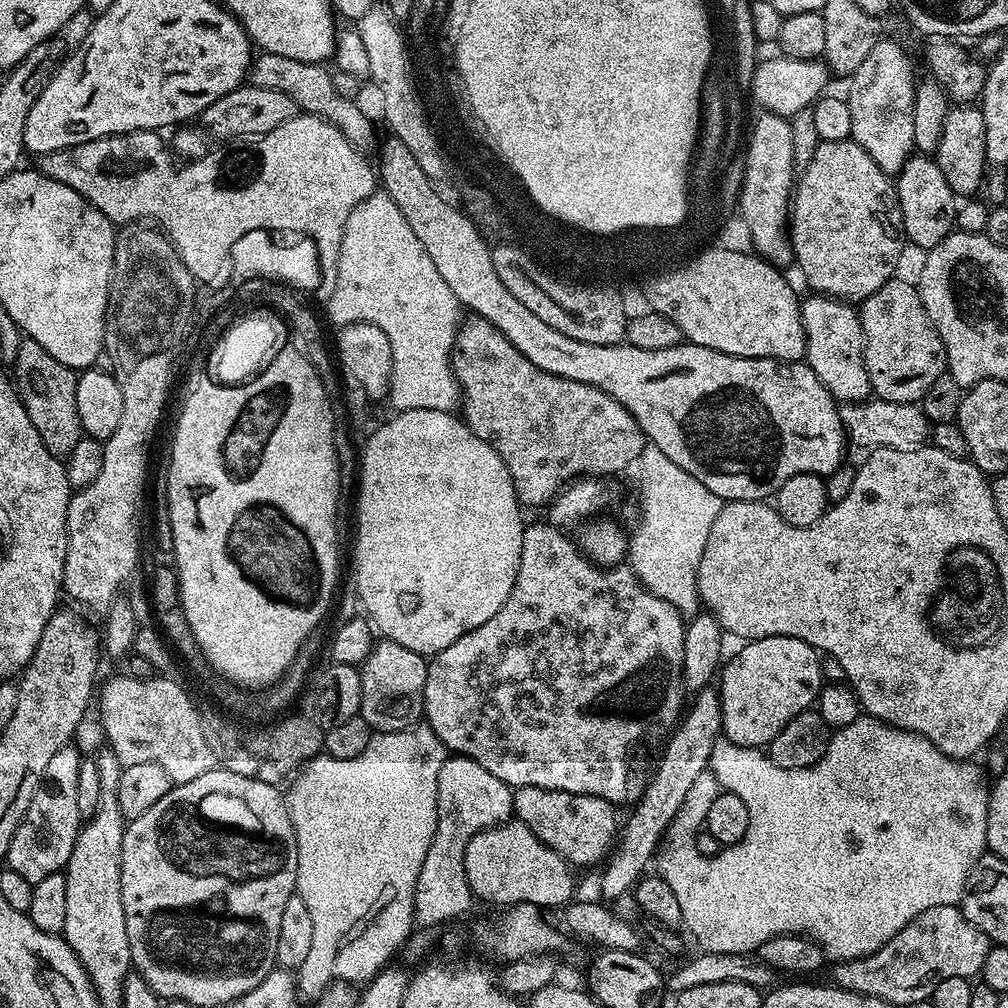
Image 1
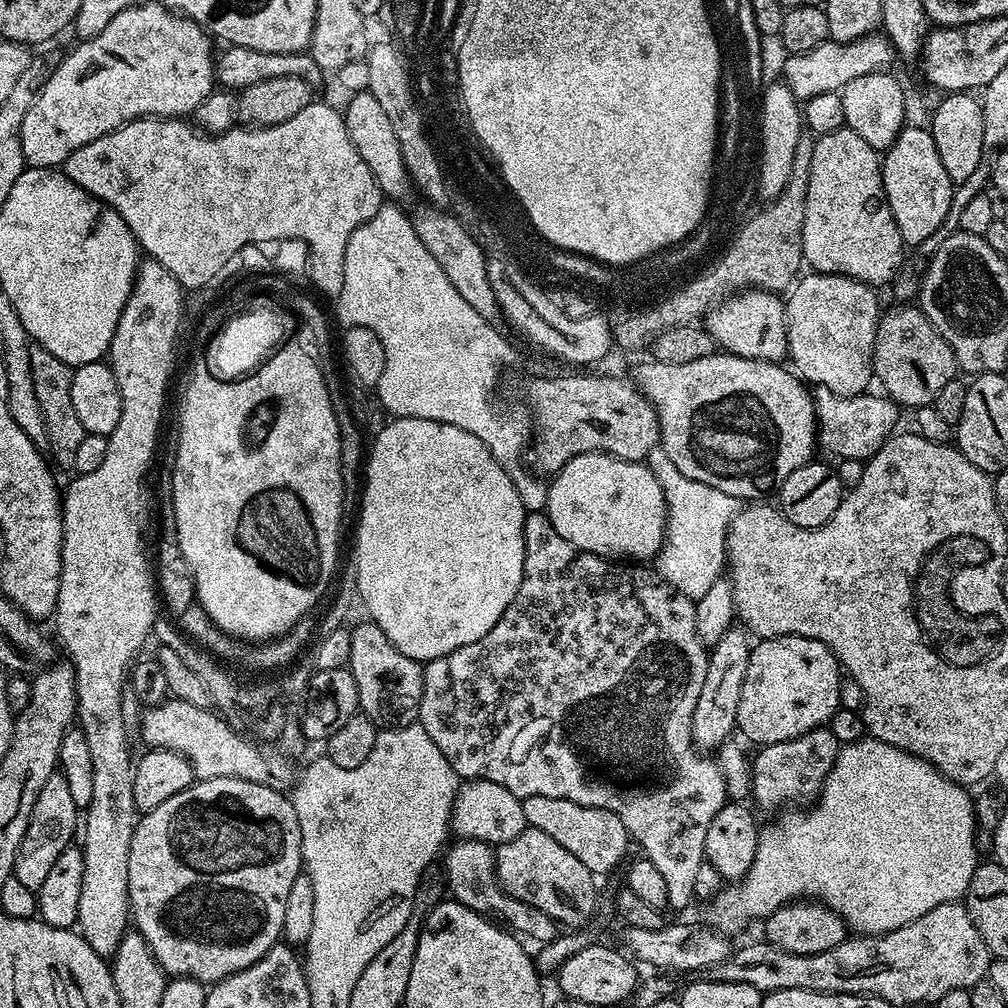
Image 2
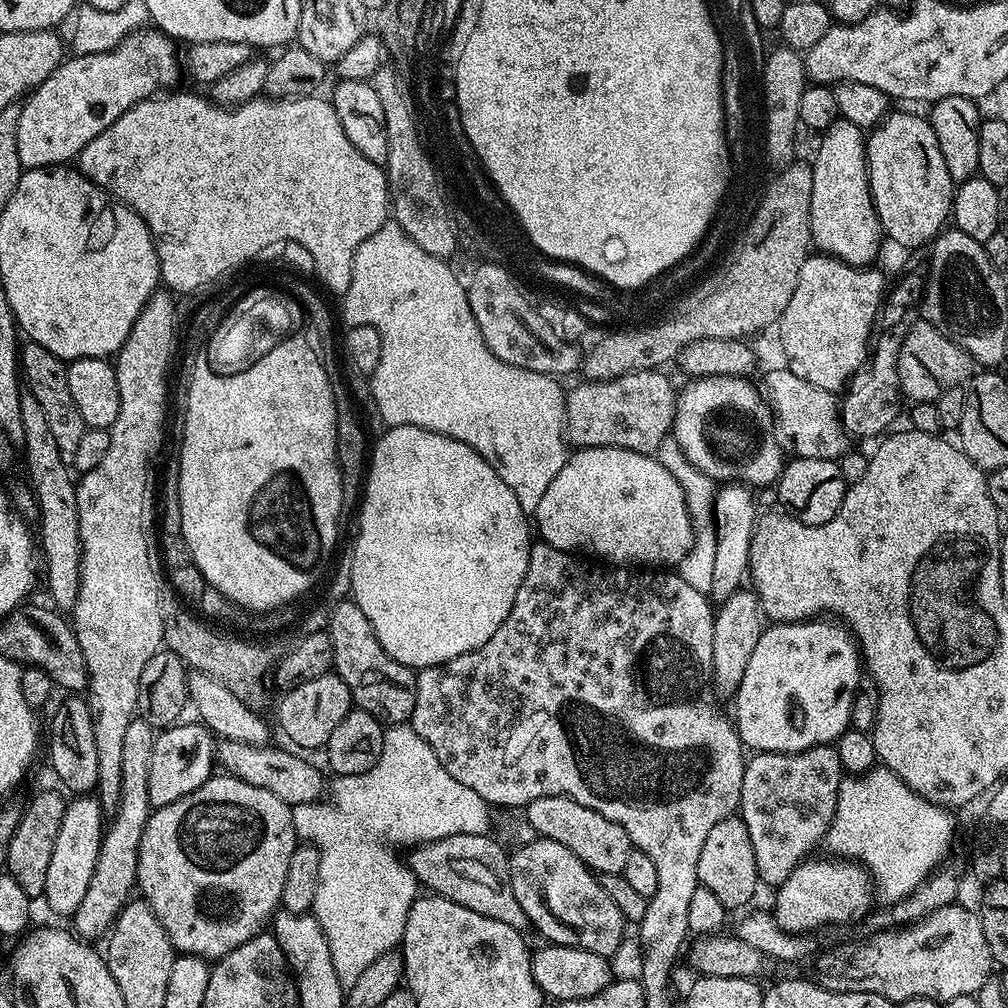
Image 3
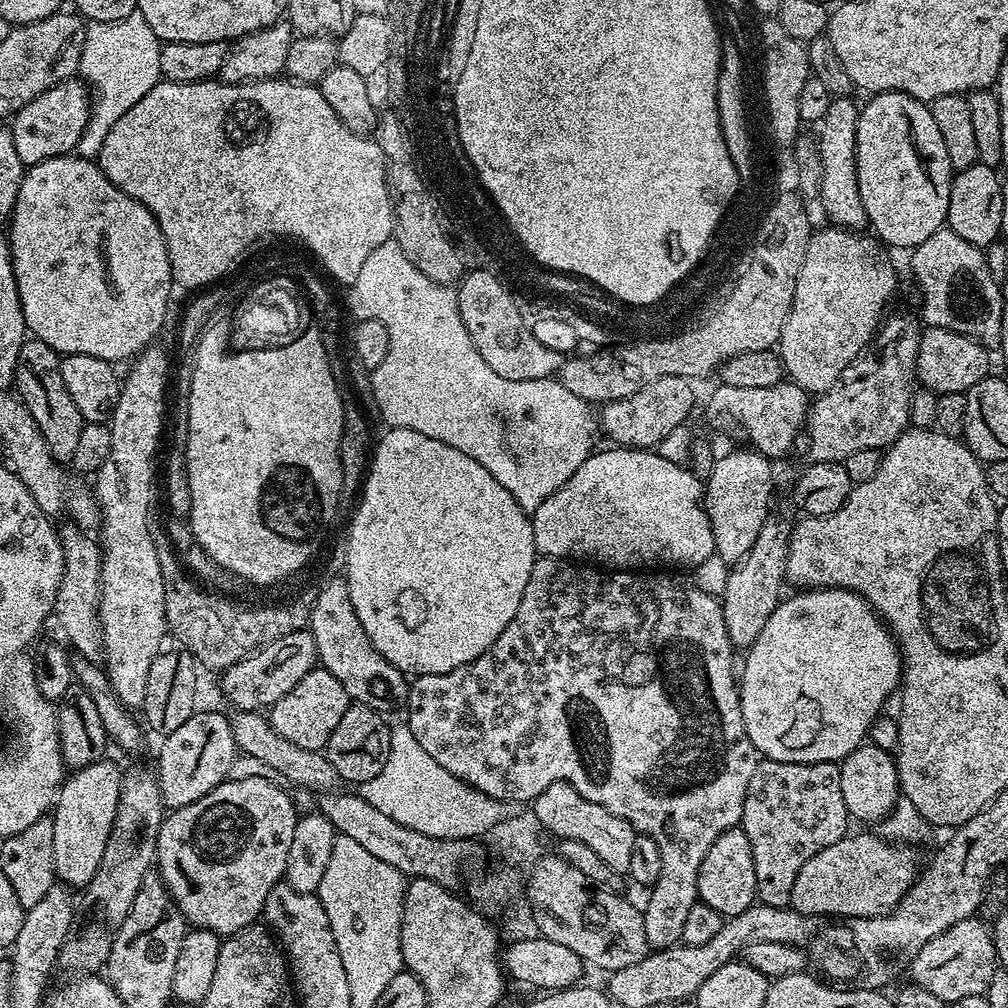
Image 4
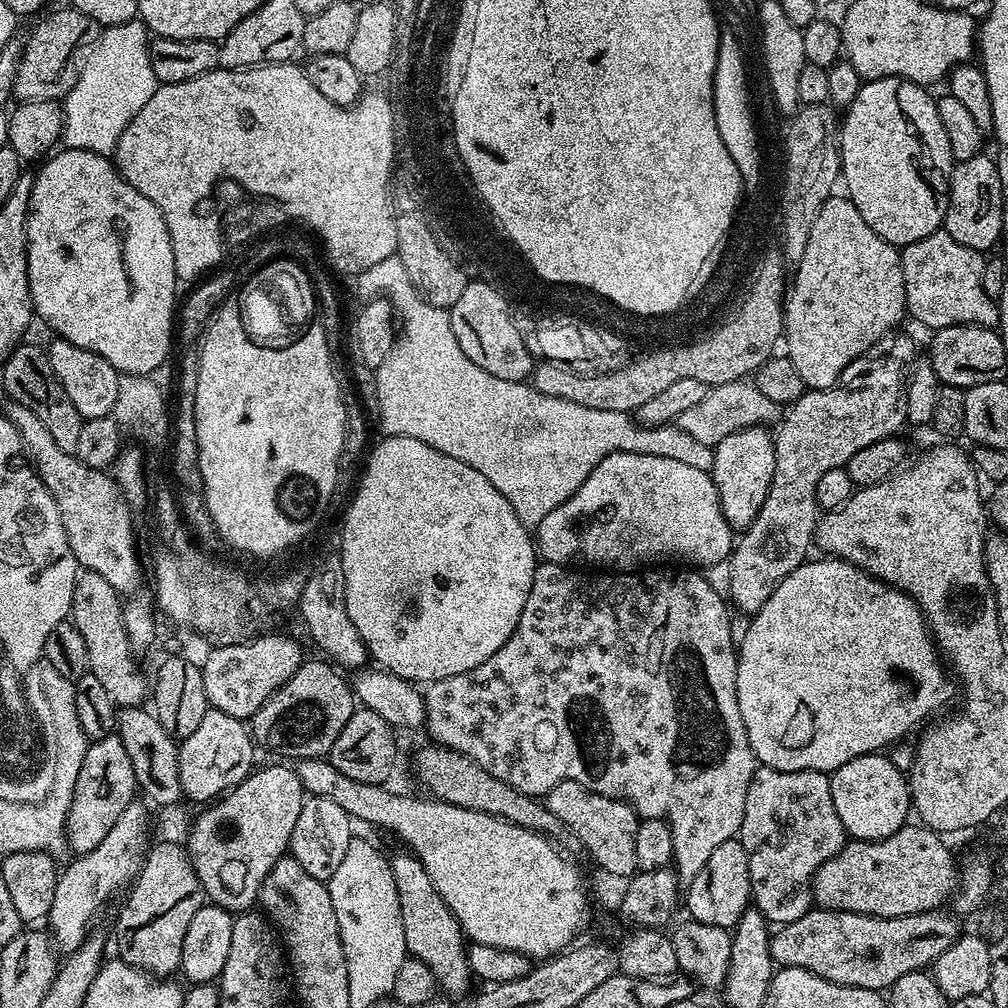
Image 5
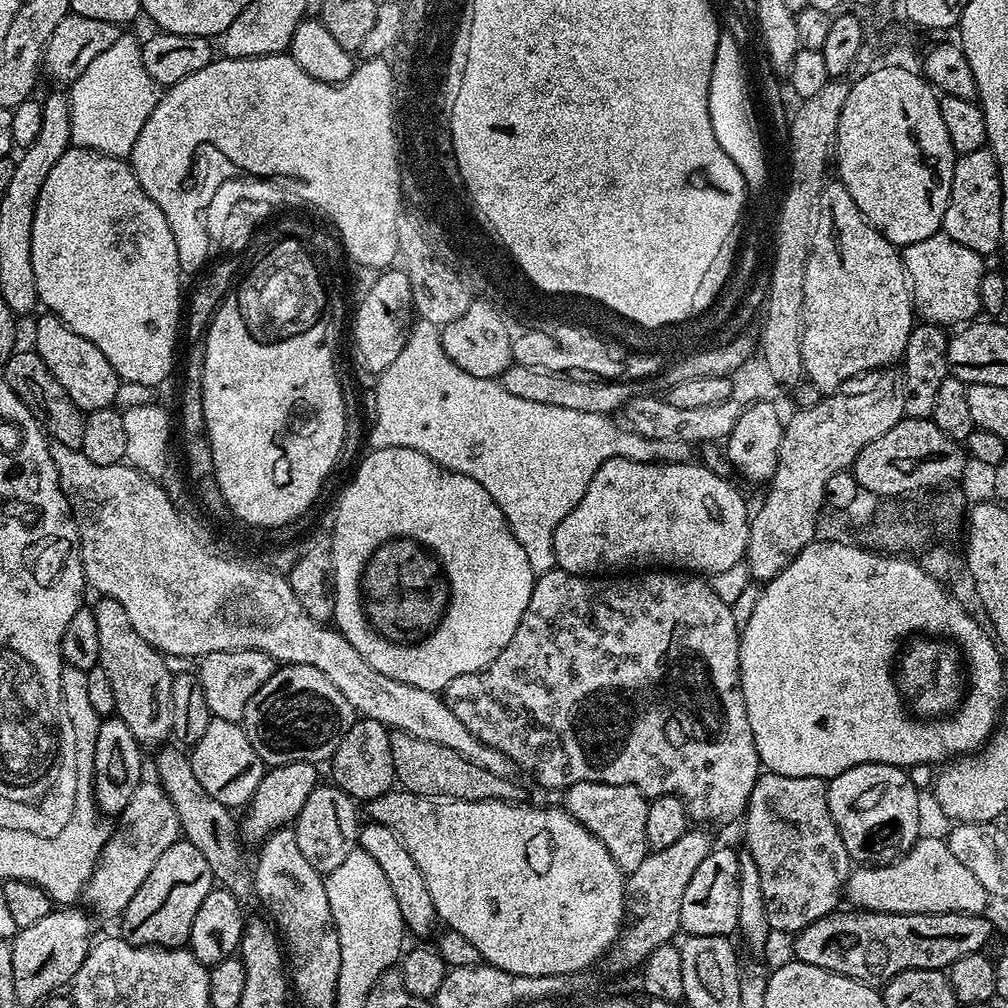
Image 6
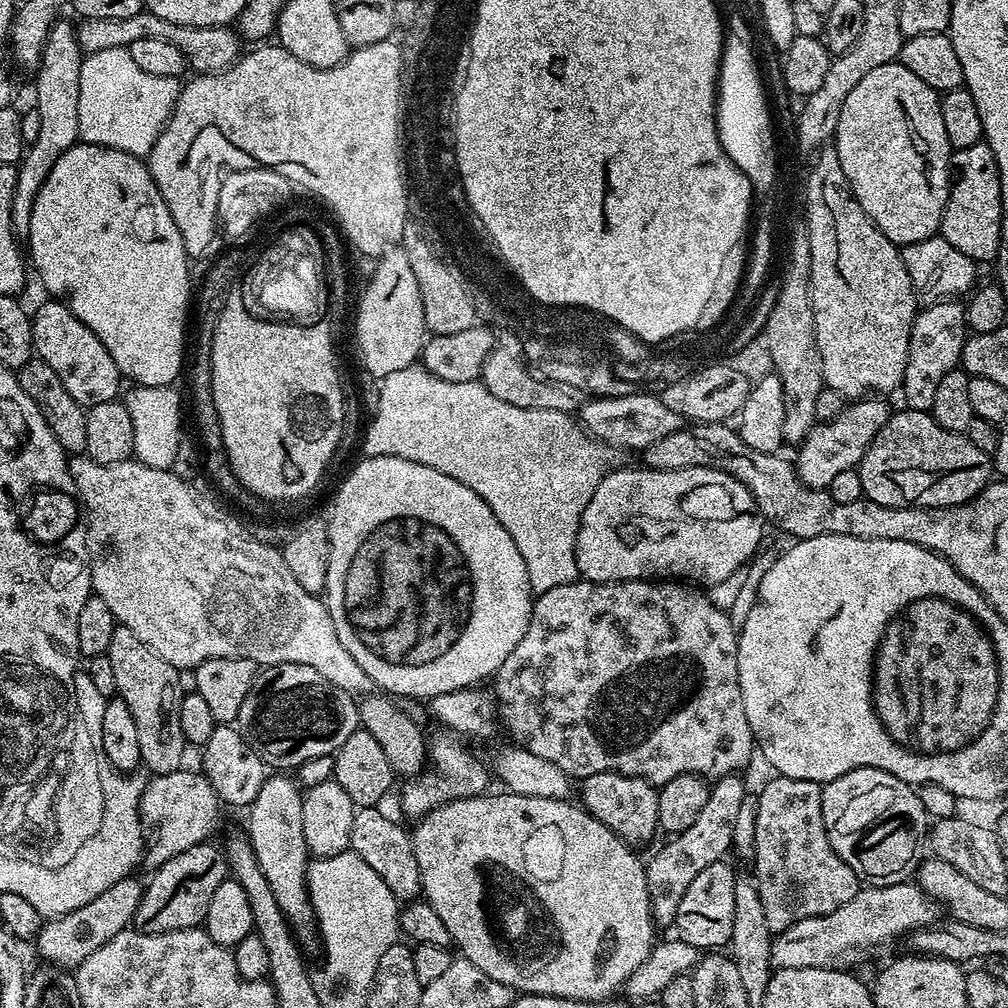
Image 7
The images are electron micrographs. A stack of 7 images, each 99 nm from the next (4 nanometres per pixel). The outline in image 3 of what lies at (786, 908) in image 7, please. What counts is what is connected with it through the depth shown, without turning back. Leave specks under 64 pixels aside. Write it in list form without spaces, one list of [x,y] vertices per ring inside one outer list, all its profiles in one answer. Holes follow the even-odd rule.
[[[819,744],[801,752],[756,752],[747,757],[742,774],[742,794],[738,815],[746,822],[754,846],[756,874],[761,885],[778,886],[786,882],[802,861],[809,859],[811,848],[820,848],[824,835],[836,816],[840,781],[846,773],[832,744]]]

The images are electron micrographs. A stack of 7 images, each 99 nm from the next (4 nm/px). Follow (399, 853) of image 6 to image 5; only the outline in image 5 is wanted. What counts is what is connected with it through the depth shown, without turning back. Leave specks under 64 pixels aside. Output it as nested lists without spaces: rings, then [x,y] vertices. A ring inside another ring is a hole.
[[[411,854],[392,856],[390,863],[394,874],[394,886],[398,890],[398,910],[402,914],[402,930],[406,938],[408,956],[426,962],[434,970],[434,978],[441,993],[460,996],[474,984],[472,970],[468,966],[466,937],[454,914],[442,902],[434,882],[426,874],[420,859]]]

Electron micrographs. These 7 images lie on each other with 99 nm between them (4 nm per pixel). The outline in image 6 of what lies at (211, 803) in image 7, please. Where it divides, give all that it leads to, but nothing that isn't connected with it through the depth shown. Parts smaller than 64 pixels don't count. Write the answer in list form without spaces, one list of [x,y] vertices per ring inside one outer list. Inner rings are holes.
[[[141,779],[130,802],[126,802],[123,812],[119,813],[120,825],[117,828],[115,825],[109,835],[106,846],[96,860],[96,869],[84,887],[82,900],[88,903],[87,911],[93,917],[123,917],[130,898],[138,894],[138,886],[142,886],[142,882],[146,882],[146,874],[154,870],[154,862],[158,862],[164,851],[170,850],[170,846],[181,839],[180,819],[170,798],[155,779],[148,779]]]

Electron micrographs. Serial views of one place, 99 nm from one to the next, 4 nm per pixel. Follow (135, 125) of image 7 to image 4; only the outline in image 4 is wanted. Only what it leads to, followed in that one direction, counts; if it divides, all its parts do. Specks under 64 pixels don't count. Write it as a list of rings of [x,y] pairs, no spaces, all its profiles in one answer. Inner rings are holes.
[[[138,10],[118,22],[89,23],[85,27],[79,75],[90,89],[91,100],[86,128],[82,130],[82,138],[78,138],[75,155],[99,157],[102,141],[114,122],[160,83],[158,54],[161,43],[154,30],[150,30],[150,22],[146,22]]]

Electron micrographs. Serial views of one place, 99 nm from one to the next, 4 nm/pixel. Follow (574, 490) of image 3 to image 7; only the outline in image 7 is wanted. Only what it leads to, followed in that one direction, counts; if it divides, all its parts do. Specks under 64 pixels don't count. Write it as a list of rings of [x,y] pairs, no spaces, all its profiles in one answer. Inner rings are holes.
[[[621,466],[598,482],[594,498],[586,502],[586,510],[578,526],[576,561],[580,576],[599,584],[618,580],[675,578],[696,586],[711,586],[745,567],[760,548],[766,521],[756,509],[756,499],[730,474],[717,468],[658,470],[647,466]]]

